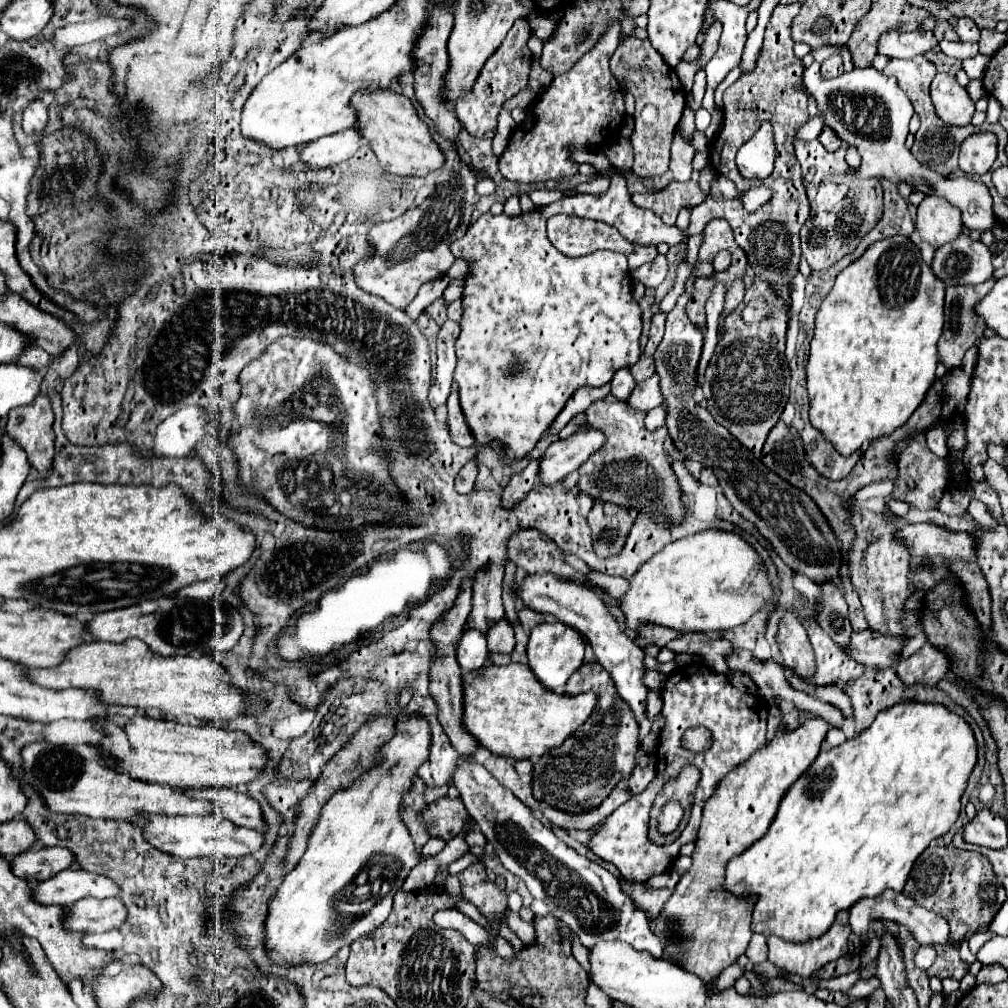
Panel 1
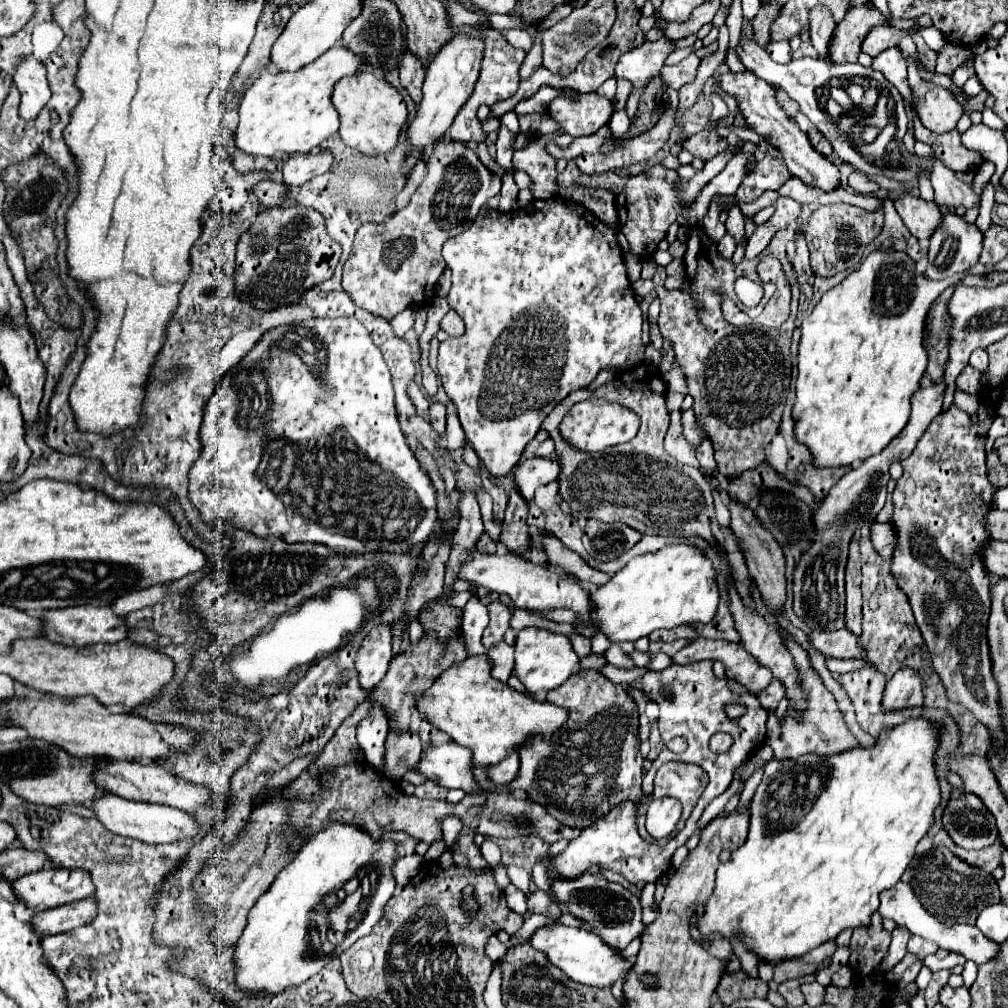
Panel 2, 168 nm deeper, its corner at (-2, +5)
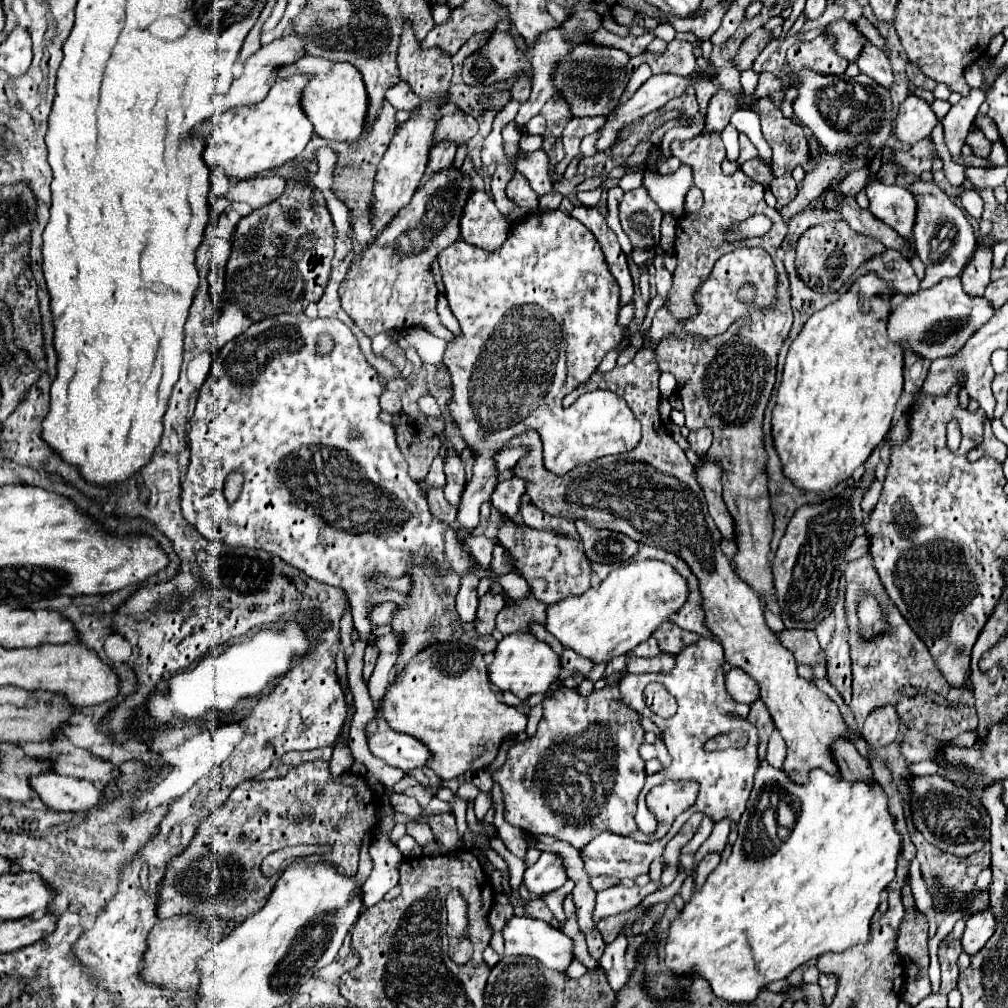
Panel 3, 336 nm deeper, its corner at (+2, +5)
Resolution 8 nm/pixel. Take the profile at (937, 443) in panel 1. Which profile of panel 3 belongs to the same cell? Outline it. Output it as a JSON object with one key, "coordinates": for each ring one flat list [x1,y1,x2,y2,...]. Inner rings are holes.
{"coordinates":[[948,278,940,284,906,296,888,316,888,336,892,342,900,342,902,348,910,348,914,354,936,360,956,354,966,340,992,318,994,308,984,298,970,298,964,294,960,278]]}

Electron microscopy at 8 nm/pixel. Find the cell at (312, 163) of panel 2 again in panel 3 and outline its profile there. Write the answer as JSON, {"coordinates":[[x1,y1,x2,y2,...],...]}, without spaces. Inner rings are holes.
{"coordinates":[[254,176,252,180,240,180,238,184,230,186,224,198,230,202,246,202,252,208,262,208,278,198,284,184,286,180,282,176]]}

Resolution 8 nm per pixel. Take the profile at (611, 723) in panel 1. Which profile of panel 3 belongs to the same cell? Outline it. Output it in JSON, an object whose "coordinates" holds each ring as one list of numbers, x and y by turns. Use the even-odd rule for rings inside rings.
{"coordinates":[[604,686,602,690,594,690,588,698,582,698,576,688,556,688,552,698,544,700,544,716,538,724,538,730,534,736,526,738,524,742,516,742,508,754,506,754,506,762,502,764,502,768,498,768,494,774,492,774,492,780,496,780,500,784,500,790,502,790,502,800,504,800,504,820,524,832,528,832,530,836,540,836,540,834,546,834,546,836,552,836,552,838,558,838,562,842,568,842,572,844,578,852,582,852,582,848,592,840,596,838,600,832,612,832,612,834,618,834,618,836,628,836,636,842,650,842,650,836,638,832,638,826,634,822,634,814,636,814,636,798,644,786,644,778,646,778,646,772,644,772,644,760,640,758,638,754,638,748,644,744,644,730,640,726,640,714,628,706,624,706,622,702,622,696,620,696,620,690,618,686]]}

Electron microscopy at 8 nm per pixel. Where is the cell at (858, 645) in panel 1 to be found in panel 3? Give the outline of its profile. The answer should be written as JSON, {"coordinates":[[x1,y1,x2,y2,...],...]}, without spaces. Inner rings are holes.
{"coordinates":[[784,628,782,632,776,634,778,642,788,648,794,654,794,660,798,666,808,664,824,664,824,658,818,658,820,654,820,644,816,640,814,630,798,630,798,628]]}

